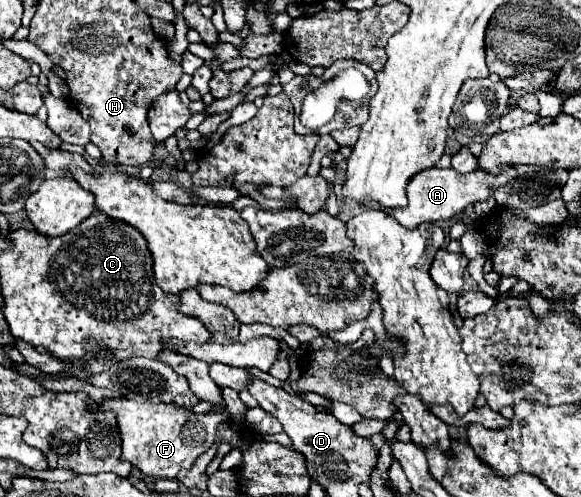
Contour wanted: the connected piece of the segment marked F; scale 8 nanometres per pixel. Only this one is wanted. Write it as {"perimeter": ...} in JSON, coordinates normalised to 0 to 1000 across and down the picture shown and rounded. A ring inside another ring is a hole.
{"perimeter":[[[184,803],[170,815],[174,827],[194,827],[208,871],[212,924],[243,944],[250,956],[305,964],[312,944],[329,944],[343,915],[367,891],[377,847],[398,847],[394,831],[329,831],[322,819],[301,811],[236,811],[229,803]]]}

